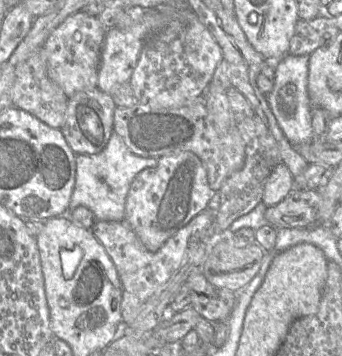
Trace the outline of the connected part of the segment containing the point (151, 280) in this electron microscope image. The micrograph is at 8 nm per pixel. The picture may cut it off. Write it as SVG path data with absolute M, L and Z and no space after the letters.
M206 208L171 236L157 251L147 250L125 221L95 220L91 232L102 244L114 263L122 286L121 316L123 326L132 324L142 305L169 279L182 264L188 247L209 236L212 231L213 212Z

